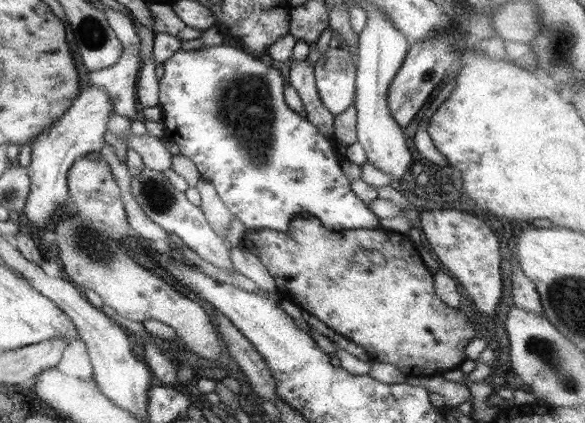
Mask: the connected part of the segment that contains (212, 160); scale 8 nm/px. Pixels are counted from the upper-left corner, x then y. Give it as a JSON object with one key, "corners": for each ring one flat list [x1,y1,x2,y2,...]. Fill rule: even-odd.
{"corners":[[220,44,217,46,210,46,209,48,201,48,197,50,181,50,177,49,168,60,162,62,162,66,159,69,159,75,157,79,158,83,158,105,162,112,163,128,166,132,166,139,174,142,177,146,179,154,185,156,194,163,197,171,200,174,200,178,204,181,208,181,220,201,224,203,224,207,230,211,231,216,234,216,236,220,240,220,244,224,244,230,260,230,270,229,278,232,286,232,288,229,288,223,297,217,314,217,317,218,326,230,341,231,358,228,368,228,368,230,374,230,374,228,382,228,378,223,379,218,376,218,372,211,358,198,352,190,350,190,349,180,346,179,344,173,340,168,341,161,337,160,334,155,334,141,332,138,324,137,314,126,308,122,302,116,296,114,288,108,284,103,284,82,280,72,271,66,266,66,264,62,257,60,256,57,246,54,238,48,232,48,232,46,225,46]]}

